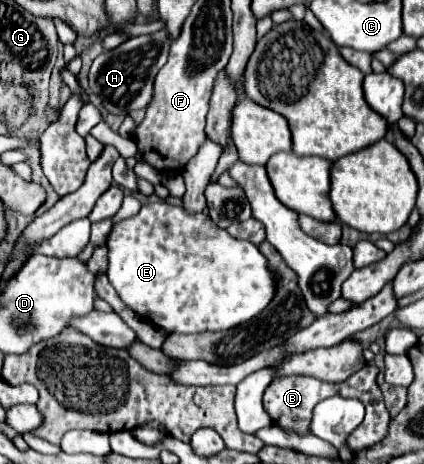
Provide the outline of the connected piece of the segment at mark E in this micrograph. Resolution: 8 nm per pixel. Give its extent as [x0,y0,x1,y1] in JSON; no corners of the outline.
[106,201,280,333]

